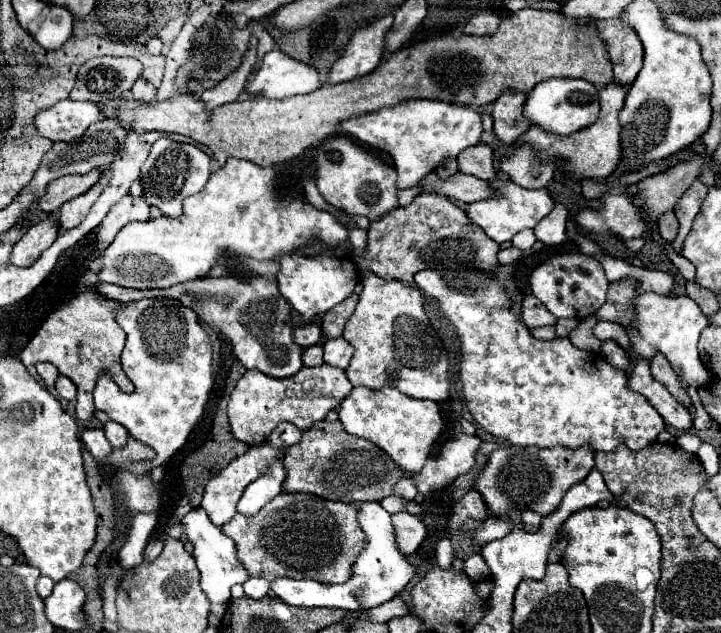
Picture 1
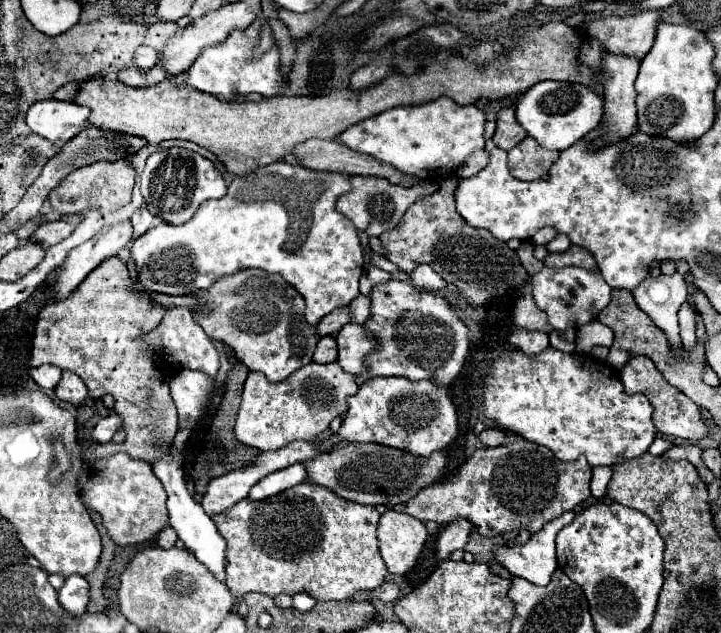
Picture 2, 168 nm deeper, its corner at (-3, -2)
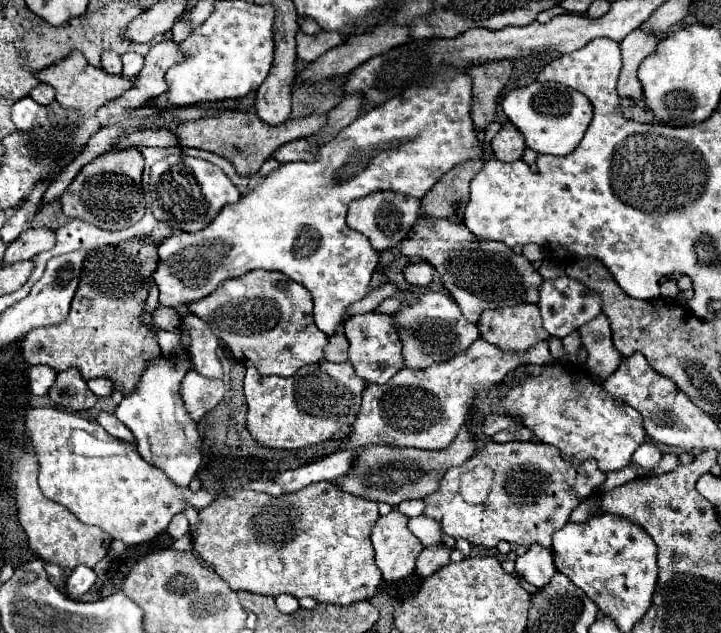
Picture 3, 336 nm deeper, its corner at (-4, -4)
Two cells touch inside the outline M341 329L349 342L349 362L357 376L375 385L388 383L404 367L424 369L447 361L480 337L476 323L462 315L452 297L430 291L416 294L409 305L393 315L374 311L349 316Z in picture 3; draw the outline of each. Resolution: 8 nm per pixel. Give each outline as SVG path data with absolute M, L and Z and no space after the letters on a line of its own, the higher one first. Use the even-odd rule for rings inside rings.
M424 291L416 294L409 305L404 305L401 310L393 314L402 342L402 354L406 368L424 369L431 364L447 361L458 352L463 352L470 344L480 337L476 323L470 322L460 311L456 301L440 292Z
M374 311L349 316L341 329L349 342L349 362L352 363L357 376L365 382L375 385L386 384L405 367L402 342L393 315Z

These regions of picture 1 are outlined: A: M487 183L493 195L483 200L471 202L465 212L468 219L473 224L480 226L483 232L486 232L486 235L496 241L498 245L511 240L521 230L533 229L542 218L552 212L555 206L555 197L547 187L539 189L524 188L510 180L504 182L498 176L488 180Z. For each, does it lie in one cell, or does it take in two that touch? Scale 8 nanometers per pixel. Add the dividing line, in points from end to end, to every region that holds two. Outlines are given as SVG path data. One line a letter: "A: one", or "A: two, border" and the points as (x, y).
A: one

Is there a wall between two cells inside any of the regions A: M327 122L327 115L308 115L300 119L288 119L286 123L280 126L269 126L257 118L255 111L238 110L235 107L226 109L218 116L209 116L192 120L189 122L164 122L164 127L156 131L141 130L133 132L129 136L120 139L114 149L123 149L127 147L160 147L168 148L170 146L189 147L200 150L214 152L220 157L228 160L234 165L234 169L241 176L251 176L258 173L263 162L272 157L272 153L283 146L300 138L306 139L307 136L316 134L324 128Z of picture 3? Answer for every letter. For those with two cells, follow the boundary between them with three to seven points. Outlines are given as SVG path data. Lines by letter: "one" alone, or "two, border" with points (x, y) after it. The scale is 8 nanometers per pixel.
A: two, border (164, 127), (175, 133), (180, 146)

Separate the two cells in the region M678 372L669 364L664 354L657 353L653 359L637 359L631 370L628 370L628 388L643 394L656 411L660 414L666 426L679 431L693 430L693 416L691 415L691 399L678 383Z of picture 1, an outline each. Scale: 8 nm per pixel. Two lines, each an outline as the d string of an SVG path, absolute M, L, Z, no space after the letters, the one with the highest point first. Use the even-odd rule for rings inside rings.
M657 353L653 359L649 360L652 375L656 380L659 380L661 384L664 384L668 391L677 398L682 405L690 407L691 399L686 394L685 390L678 383L678 372L673 369L673 366L669 364L668 359L665 358L664 354Z
M637 359L628 370L628 388L647 398L666 426L682 432L693 430L691 408L682 405L664 384L654 378L648 360Z

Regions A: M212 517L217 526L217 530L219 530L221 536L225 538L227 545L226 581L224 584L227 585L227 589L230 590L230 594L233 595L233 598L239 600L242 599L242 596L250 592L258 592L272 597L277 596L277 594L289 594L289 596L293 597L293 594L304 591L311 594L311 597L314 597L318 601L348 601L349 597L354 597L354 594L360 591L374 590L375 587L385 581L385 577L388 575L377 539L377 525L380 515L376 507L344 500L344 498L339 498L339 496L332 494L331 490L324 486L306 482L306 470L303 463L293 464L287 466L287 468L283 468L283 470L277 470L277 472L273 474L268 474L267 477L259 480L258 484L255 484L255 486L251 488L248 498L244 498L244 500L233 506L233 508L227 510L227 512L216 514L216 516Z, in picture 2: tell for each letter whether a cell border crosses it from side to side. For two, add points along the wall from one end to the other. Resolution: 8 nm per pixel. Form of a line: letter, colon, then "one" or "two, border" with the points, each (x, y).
A: two, border (305, 481), (300, 481), (265, 499), (247, 499)

